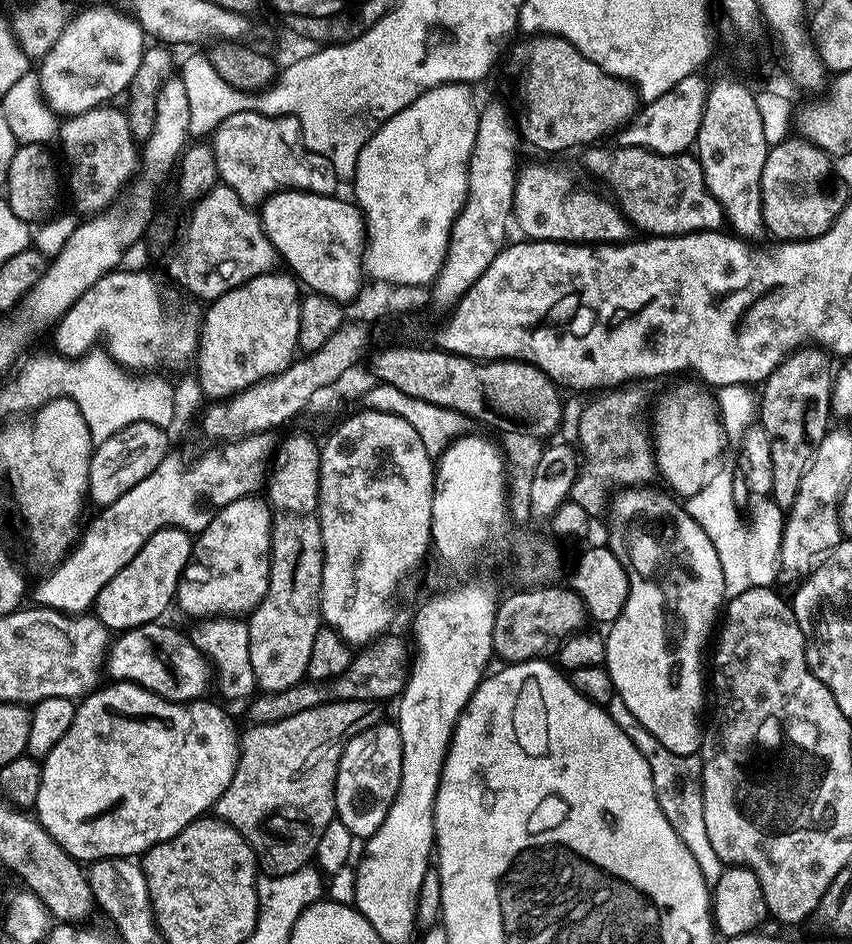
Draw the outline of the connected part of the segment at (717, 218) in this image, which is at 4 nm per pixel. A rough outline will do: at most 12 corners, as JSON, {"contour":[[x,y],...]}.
{"contour":[[583,149],[649,237],[715,232],[695,155]]}

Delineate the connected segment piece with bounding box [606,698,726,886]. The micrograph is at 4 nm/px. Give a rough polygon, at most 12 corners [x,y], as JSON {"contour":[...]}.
{"contour":[[626,702],[606,711],[646,758],[662,814],[714,886],[704,763],[666,750]]}

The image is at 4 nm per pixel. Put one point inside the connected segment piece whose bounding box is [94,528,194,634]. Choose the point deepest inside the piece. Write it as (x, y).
(144, 588)

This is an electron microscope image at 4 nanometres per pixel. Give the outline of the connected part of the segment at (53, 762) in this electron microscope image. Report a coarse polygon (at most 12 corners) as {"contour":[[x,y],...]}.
{"contour":[[109,683],[42,760],[76,860],[140,858],[240,757],[216,704]]}

